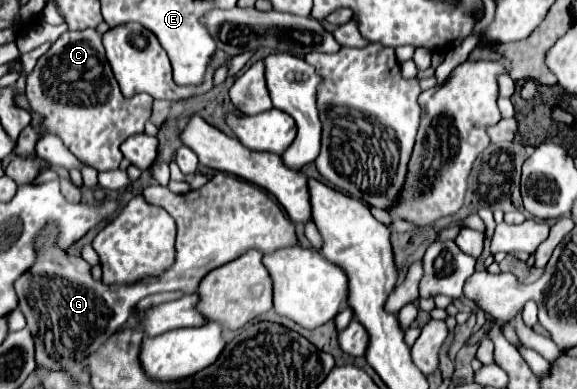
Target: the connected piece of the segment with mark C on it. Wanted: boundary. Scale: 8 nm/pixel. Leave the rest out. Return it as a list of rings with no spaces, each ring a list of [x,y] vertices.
[[[96,29],[62,33],[28,75],[26,97],[32,103],[32,111],[44,117],[48,129],[60,135],[70,153],[98,171],[118,169],[122,161],[122,141],[144,133],[144,123],[152,113],[150,95],[138,93],[126,99],[120,93]]]

